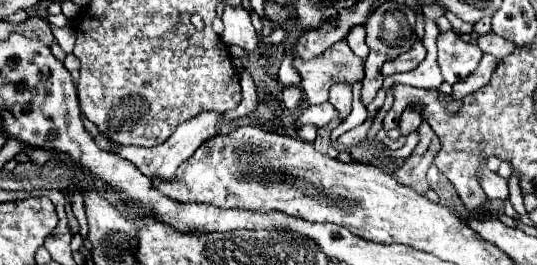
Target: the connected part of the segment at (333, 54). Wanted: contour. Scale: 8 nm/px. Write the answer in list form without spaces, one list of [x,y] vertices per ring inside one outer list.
[[[345,40],[335,42],[323,54],[301,60],[295,58],[293,66],[301,74],[301,88],[309,104],[323,104],[329,98],[329,88],[335,82],[357,82],[363,78],[363,60],[353,54]]]

